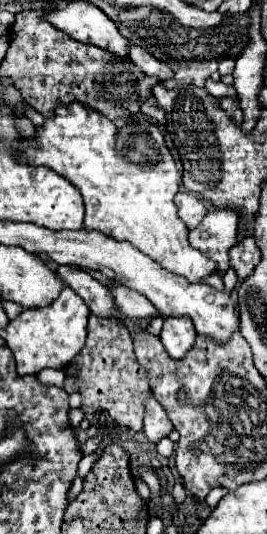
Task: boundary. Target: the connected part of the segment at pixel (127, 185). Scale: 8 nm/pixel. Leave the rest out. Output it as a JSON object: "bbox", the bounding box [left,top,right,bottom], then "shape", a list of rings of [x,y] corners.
{"bbox":[20,102,218,282],"shape":[[[74,102],[70,106],[58,106],[56,114],[36,130],[36,142],[22,142],[20,154],[24,154],[24,160],[30,164],[52,168],[80,190],[86,206],[86,230],[98,230],[114,240],[126,240],[134,248],[156,260],[162,268],[180,274],[190,282],[202,282],[206,276],[216,272],[218,264],[188,244],[188,228],[186,224],[182,224],[174,204],[182,174],[176,168],[176,162],[156,122],[148,118],[134,120],[132,116],[110,120],[106,116],[100,116],[98,110]]]}

